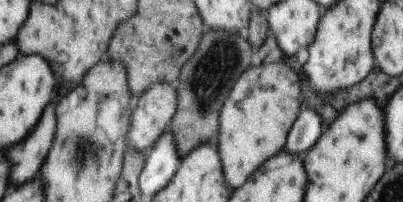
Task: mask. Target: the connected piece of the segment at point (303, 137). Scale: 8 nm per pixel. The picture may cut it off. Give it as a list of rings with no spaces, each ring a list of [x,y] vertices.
[[[303,107],[303,113],[299,113],[298,119],[291,124],[291,133],[287,133],[287,145],[283,147],[291,155],[307,151],[321,135],[321,121],[317,113],[311,113],[311,109]]]

